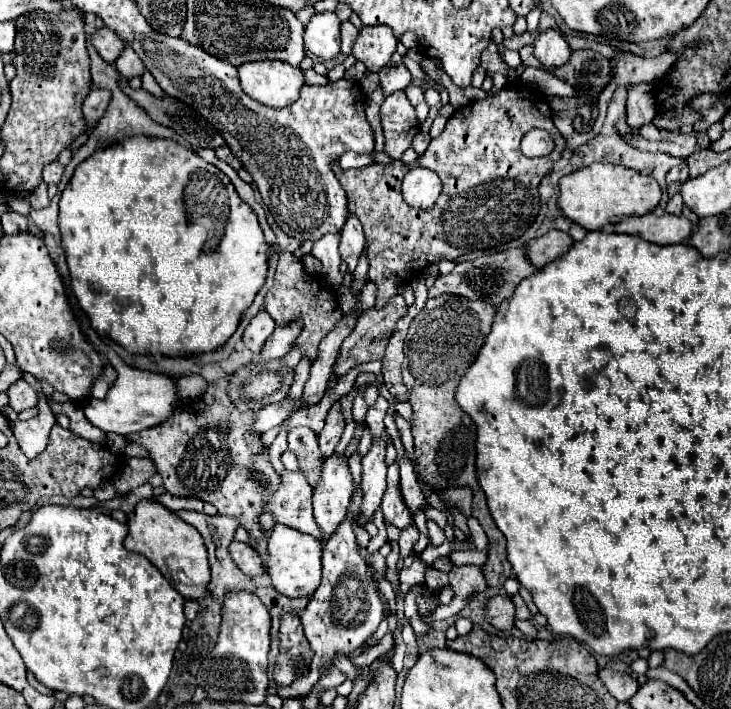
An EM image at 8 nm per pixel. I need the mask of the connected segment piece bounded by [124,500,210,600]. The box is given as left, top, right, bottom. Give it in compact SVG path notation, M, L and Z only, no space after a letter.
M140 500L128 516L128 530L130 532L124 546L130 552L146 556L186 600L200 600L208 594L210 568L204 540L202 536L198 536L196 528L192 528L184 520L178 520L178 516L162 504L154 500Z

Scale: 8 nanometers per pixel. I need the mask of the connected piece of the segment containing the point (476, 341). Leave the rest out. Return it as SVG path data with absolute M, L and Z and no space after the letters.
M442 294L430 298L426 306L412 320L406 344L404 344L404 364L402 376L408 388L408 402L412 406L412 436L414 436L414 462L418 466L418 476L432 490L444 490L450 486L470 486L474 492L472 516L478 518L490 540L488 562L488 586L502 586L506 578L512 578L512 566L506 558L506 538L496 528L488 508L482 488L476 480L474 470L474 422L466 416L454 400L456 386L466 374L466 368L474 362L486 334L490 332L496 308L484 300L466 300L462 296Z

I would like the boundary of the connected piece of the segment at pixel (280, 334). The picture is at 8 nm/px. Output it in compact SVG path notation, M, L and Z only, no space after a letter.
M294 320L294 324L284 324L284 326L276 326L276 330L272 332L272 336L266 340L262 352L260 352L260 362L268 362L274 358L282 358L284 354L290 352L298 332L302 332L302 324L298 324L298 320Z

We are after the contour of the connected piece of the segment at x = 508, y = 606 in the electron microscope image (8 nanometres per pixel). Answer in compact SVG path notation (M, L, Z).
M492 596L486 602L484 618L498 630L514 628L514 604L510 596Z

